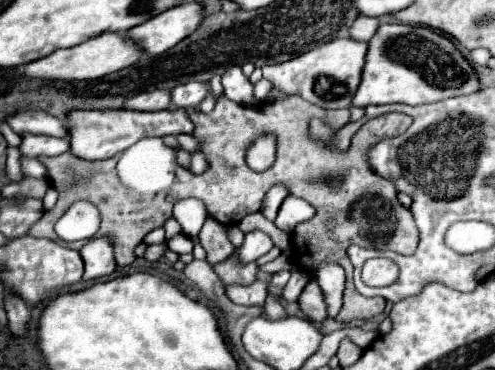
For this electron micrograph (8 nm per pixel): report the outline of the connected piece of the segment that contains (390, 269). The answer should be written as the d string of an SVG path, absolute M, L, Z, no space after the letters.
M372 258L364 264L362 280L370 286L388 286L394 278L398 278L398 266L388 258Z

